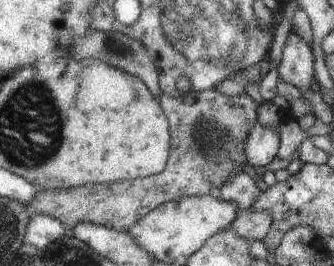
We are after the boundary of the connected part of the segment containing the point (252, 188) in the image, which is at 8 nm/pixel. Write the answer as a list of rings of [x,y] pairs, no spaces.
[[[239,172],[227,179],[213,194],[220,200],[236,203],[240,210],[244,210],[249,208],[259,195],[260,191],[255,182],[245,172]]]

